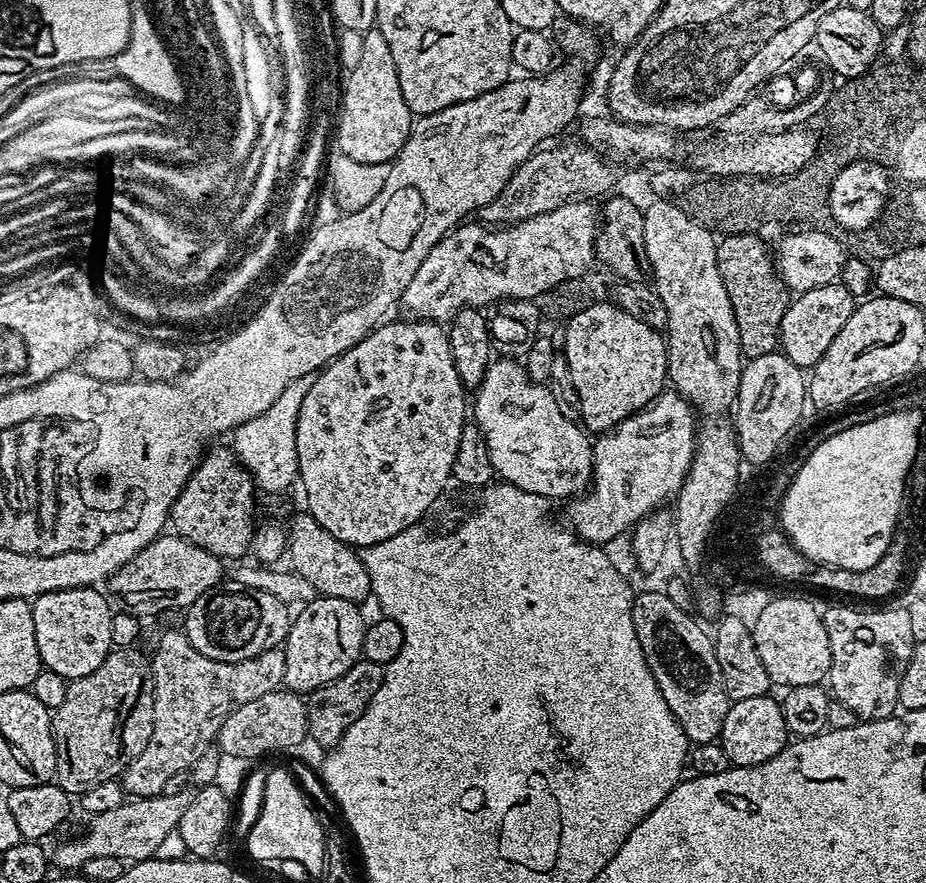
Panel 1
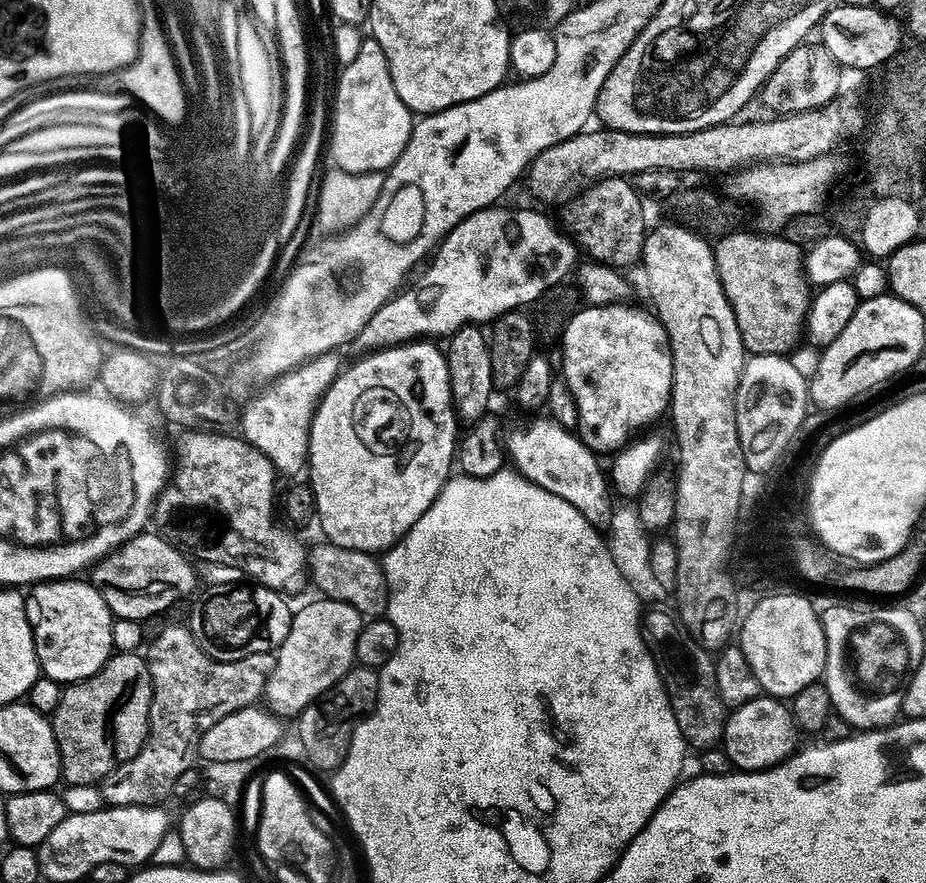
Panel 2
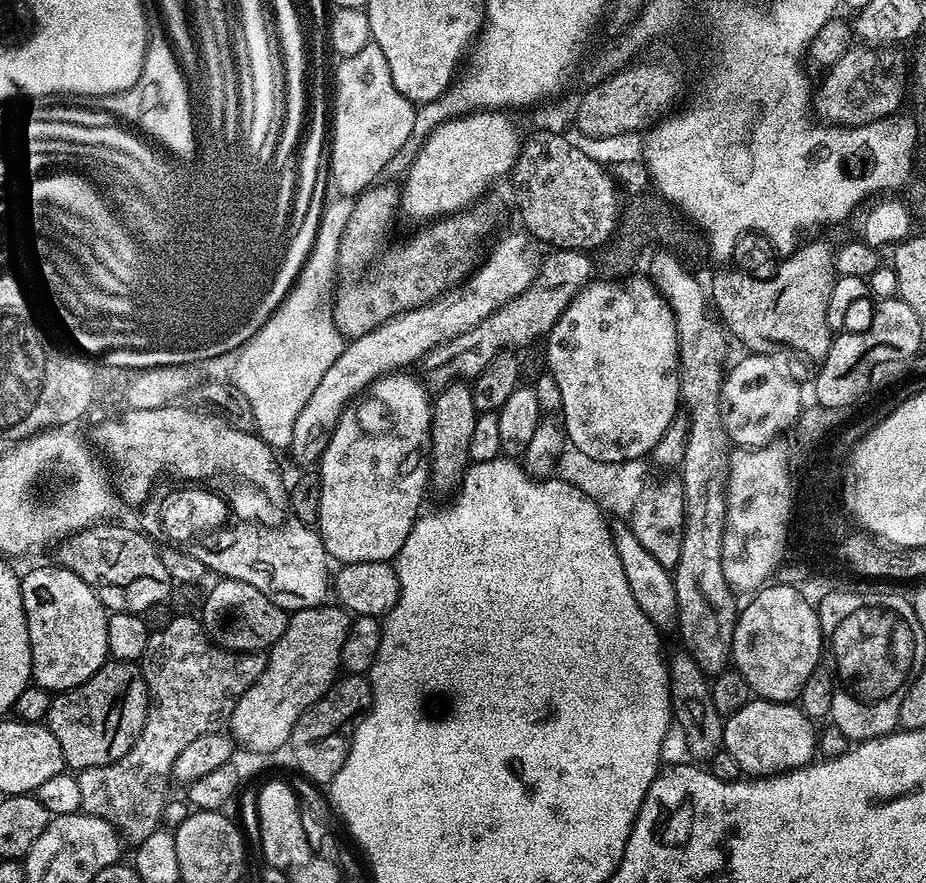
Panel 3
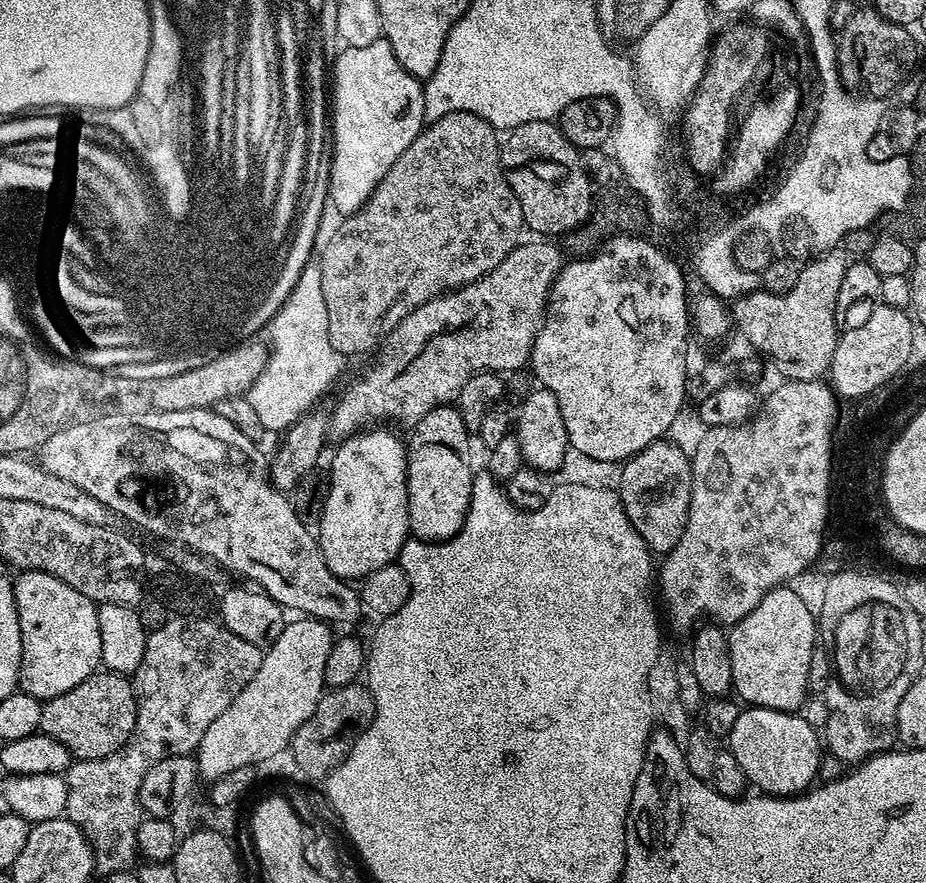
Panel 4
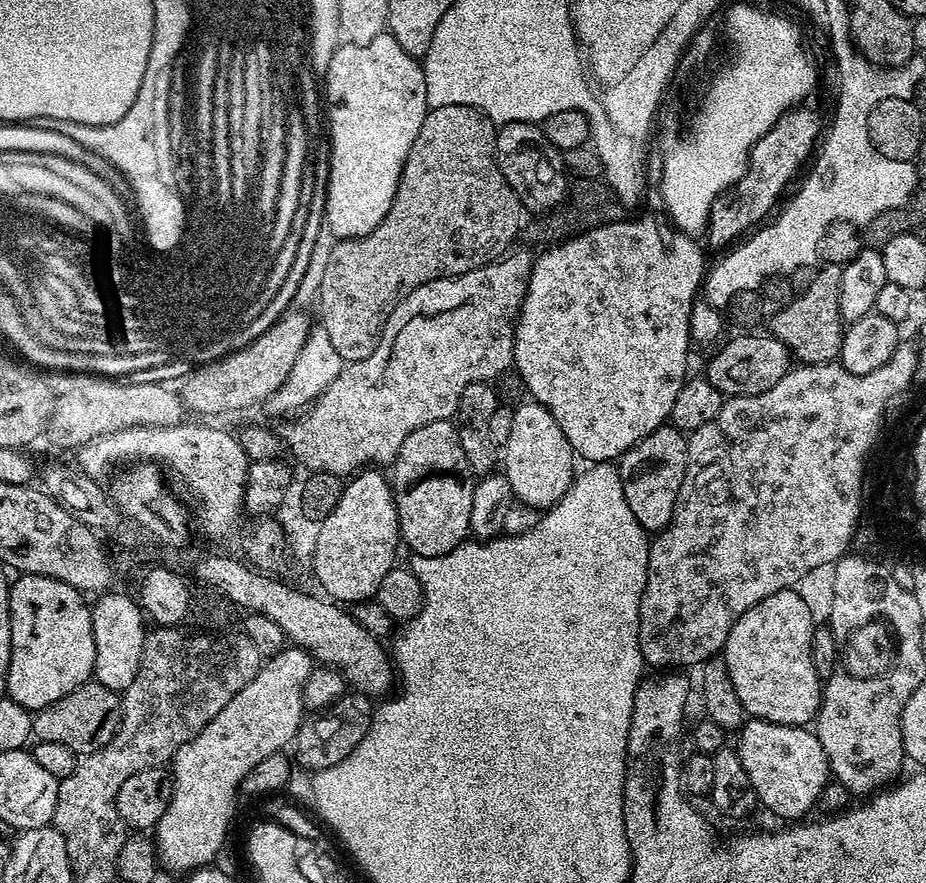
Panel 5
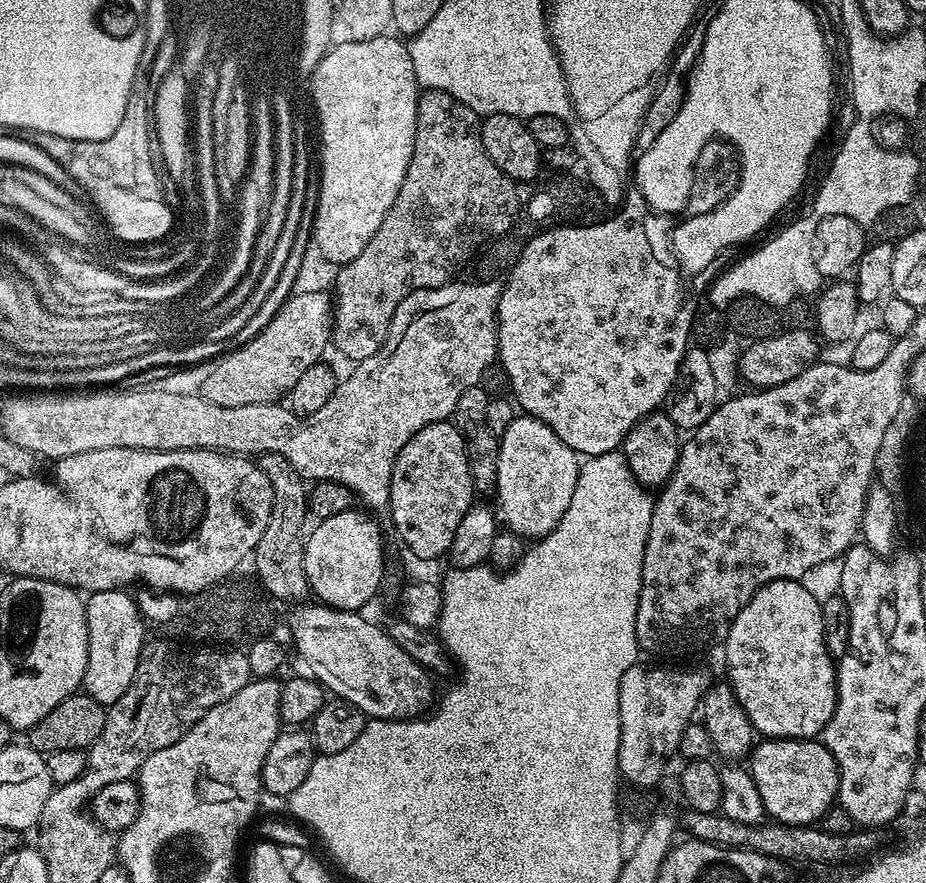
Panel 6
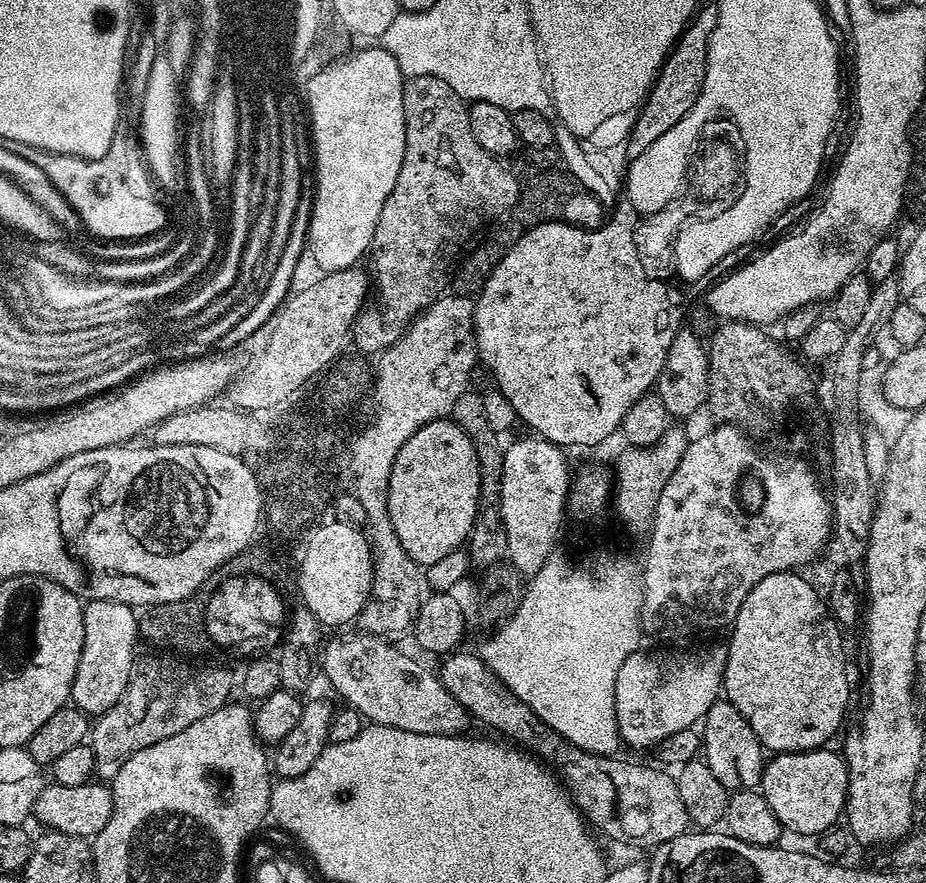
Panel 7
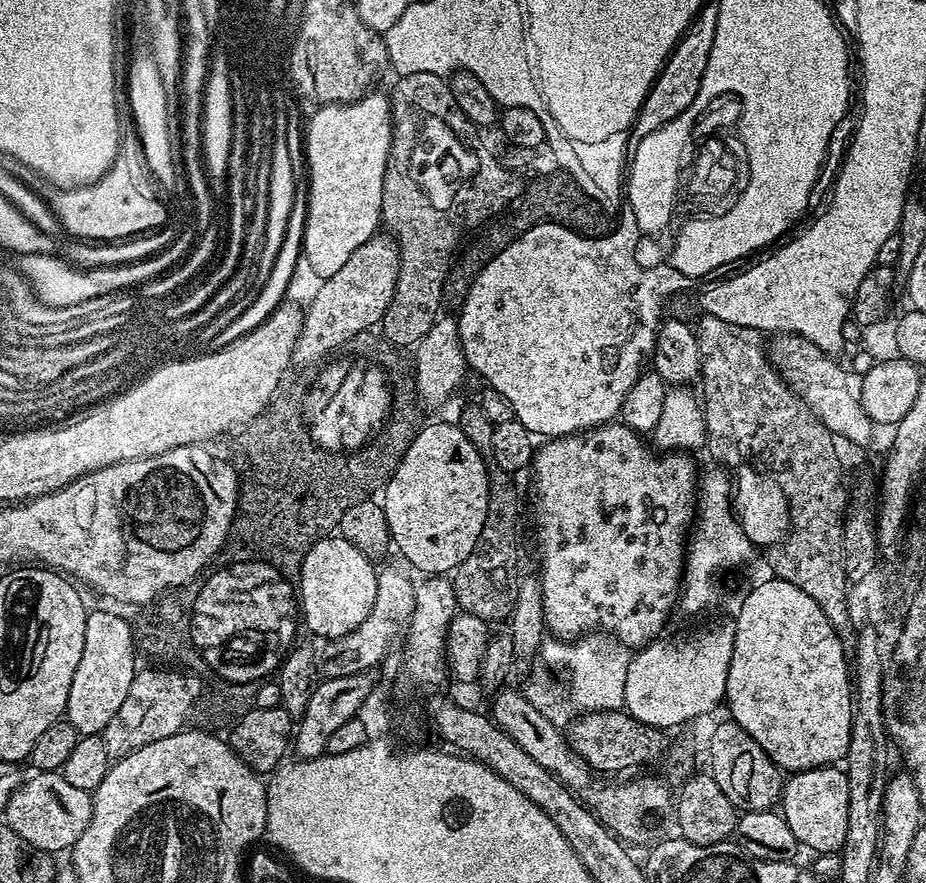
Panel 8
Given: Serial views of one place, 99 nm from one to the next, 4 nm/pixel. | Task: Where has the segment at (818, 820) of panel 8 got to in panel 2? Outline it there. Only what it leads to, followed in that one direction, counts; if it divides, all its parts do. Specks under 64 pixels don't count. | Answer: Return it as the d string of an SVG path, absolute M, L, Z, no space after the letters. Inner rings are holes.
M767 694L756 696L740 708L731 709L724 722L722 747L730 762L742 772L760 772L781 764L797 751L798 729L792 721L789 705L783 699Z

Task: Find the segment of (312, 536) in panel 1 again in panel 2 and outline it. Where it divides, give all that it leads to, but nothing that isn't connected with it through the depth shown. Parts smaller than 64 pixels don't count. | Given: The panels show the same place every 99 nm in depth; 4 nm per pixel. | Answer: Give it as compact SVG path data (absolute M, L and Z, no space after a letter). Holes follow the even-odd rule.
M320 542L316 549L310 552L310 580L321 597L337 600L338 602L346 602L350 606L354 606L354 610L358 610L361 616L365 618L380 618L387 613L388 610L388 583L384 577L384 565L371 552L359 552L358 550L346 550L337 544Z

